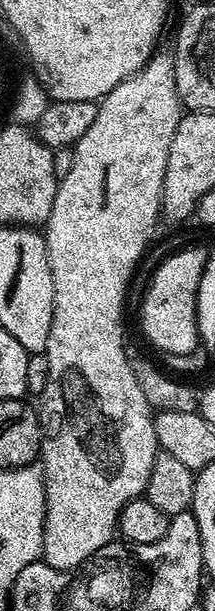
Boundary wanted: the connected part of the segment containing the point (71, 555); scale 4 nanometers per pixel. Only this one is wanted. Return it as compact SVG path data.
M156 52L133 76L121 80L117 88L113 88L98 103L97 120L89 124L89 132L81 136L74 144L73 168L59 179L59 187L53 196L53 212L49 212L49 220L45 224L47 239L47 255L49 268L53 272L53 292L55 293L55 307L53 308L53 328L49 328L49 344L45 351L49 362L48 383L37 402L39 424L43 427L41 443L41 469L45 484L45 528L43 529L42 561L53 568L64 572L74 571L83 565L102 546L108 546L116 537L119 525L119 513L134 498L140 497L146 491L149 472L153 472L153 460L160 453L153 409L141 386L133 374L131 360L127 358L127 347L123 340L123 301L127 298L127 285L131 282L131 273L143 261L143 255L148 253L153 239L156 237L155 225L161 222L161 207L163 205L163 181L165 180L165 160L169 160L169 144L173 144L173 132L177 132L177 124L184 116L183 103L177 96L175 83L175 59L170 53Z

